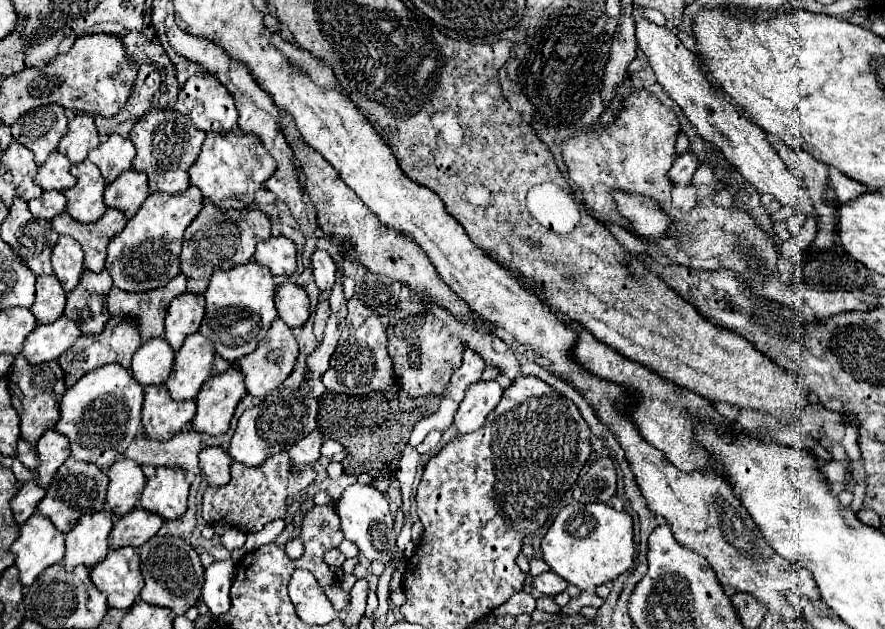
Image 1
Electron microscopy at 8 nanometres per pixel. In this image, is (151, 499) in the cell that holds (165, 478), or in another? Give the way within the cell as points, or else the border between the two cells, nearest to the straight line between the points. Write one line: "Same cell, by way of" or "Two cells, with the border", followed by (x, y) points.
Same cell, by way of (160, 495)

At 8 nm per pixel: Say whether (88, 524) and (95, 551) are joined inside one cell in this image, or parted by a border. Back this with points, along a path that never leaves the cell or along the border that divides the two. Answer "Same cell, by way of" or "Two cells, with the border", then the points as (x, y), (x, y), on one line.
Same cell, by way of (89, 538)

